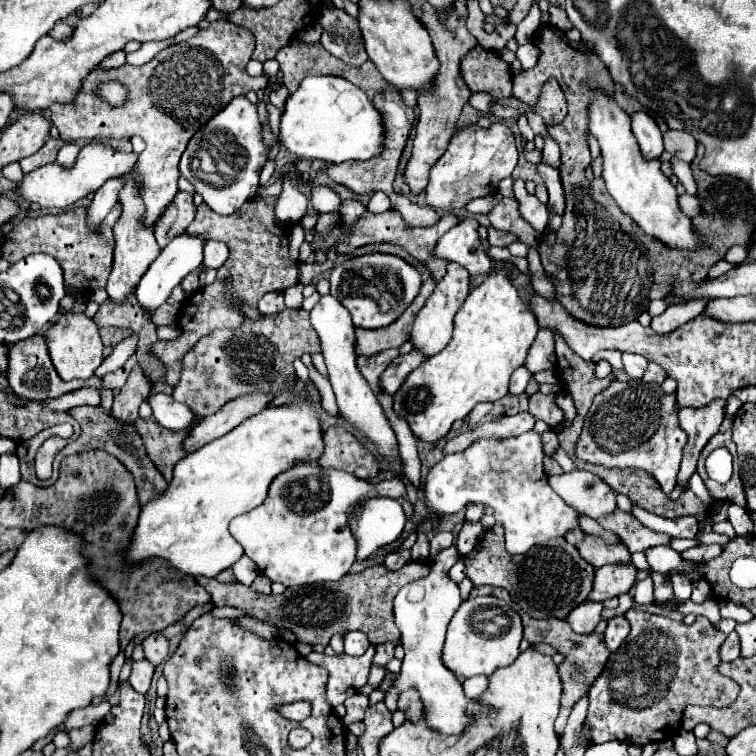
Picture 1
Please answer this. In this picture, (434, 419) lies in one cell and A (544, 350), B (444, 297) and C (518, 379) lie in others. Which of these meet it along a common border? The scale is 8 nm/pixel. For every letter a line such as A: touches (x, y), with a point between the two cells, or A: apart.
A: touches (530, 347)
B: touches (452, 327)
C: touches (510, 377)

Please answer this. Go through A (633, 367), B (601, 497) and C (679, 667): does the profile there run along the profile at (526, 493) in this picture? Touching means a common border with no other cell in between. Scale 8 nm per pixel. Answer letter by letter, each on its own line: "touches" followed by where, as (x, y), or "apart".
A: apart
B: touches (559, 496)
C: apart

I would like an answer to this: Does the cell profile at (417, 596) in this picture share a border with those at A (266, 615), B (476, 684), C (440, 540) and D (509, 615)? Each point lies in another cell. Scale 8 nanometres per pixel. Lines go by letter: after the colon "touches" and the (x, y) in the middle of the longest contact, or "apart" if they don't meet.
A: touches (396, 595)
B: touches (464, 693)
C: touches (442, 549)
D: touches (443, 644)

